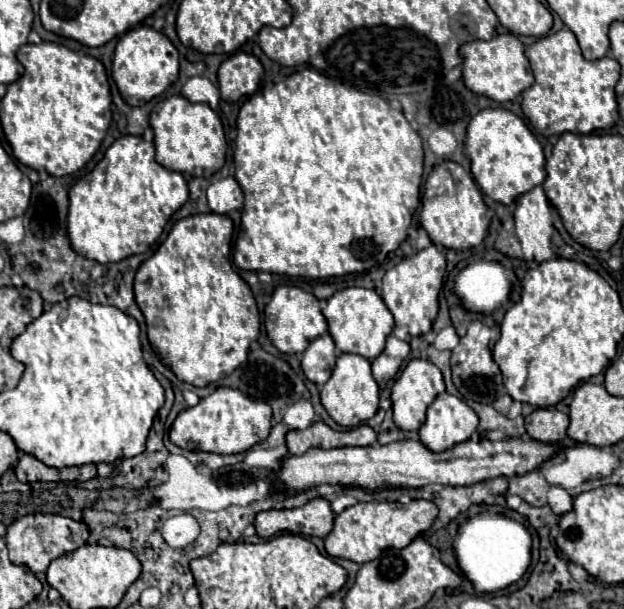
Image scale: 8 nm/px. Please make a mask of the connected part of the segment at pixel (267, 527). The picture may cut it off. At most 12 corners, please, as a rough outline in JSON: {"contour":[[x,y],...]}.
{"contour":[[317,497],[257,513],[263,539],[279,531],[327,537],[335,515]]}

